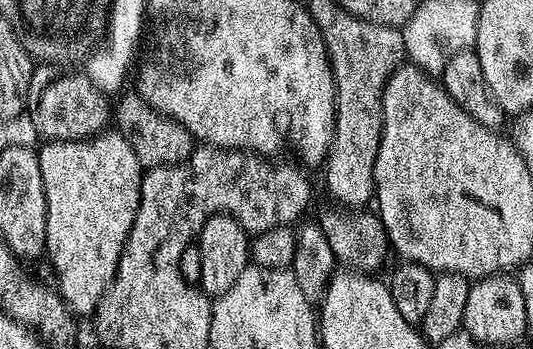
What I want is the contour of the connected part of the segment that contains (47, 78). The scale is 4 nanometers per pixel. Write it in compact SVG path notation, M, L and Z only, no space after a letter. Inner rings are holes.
M55 63L34 66L28 87L27 116L40 138L53 141L84 141L97 136L111 121L108 96L83 71L63 71Z

